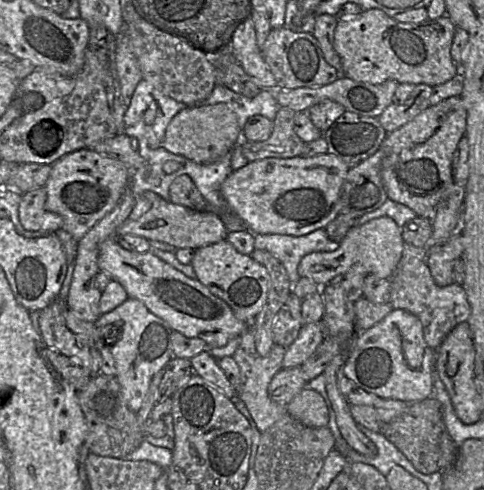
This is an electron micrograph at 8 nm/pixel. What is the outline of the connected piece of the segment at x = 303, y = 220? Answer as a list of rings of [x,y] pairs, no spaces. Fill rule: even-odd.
[[[332,154],[266,158],[232,171],[221,184],[230,209],[257,234],[303,236],[325,228],[340,213],[340,193],[349,166]]]

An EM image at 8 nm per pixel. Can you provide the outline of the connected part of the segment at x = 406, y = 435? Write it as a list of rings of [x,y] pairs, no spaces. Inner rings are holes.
[[[433,396],[414,402],[402,415],[388,424],[383,424],[385,437],[401,451],[413,467],[422,474],[440,471],[441,435],[446,431],[443,405]]]

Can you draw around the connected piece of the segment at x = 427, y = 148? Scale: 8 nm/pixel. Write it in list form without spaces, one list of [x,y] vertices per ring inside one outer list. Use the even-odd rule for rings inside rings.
[[[452,96],[450,98],[447,98],[445,100],[440,101],[434,106],[430,106],[424,111],[422,111],[419,115],[417,115],[414,119],[406,123],[405,125],[401,126],[395,131],[392,131],[387,134],[385,137],[382,145],[382,164],[381,164],[381,178],[382,183],[384,185],[384,189],[387,192],[387,196],[389,199],[401,203],[410,209],[412,209],[417,216],[421,217],[432,217],[435,209],[438,206],[438,203],[441,199],[441,197],[444,195],[444,193],[450,188],[450,186],[453,184],[454,178],[453,178],[453,160],[454,155],[457,150],[458,143],[460,139],[465,135],[466,131],[466,118],[467,118],[467,112],[465,108],[464,101],[461,96]]]

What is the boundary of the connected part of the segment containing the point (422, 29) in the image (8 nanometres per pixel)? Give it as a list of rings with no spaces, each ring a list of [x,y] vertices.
[[[380,9],[362,10],[348,19],[339,19],[333,48],[341,59],[344,76],[357,82],[381,84],[395,80],[399,84],[441,85],[460,72],[451,58],[456,26],[447,16],[421,23],[401,23]]]

